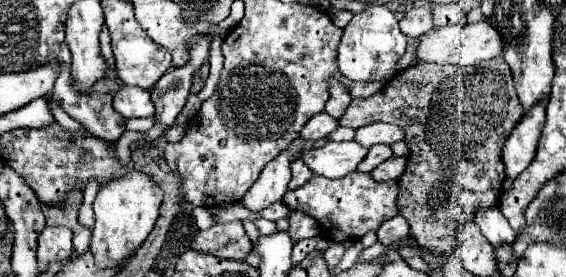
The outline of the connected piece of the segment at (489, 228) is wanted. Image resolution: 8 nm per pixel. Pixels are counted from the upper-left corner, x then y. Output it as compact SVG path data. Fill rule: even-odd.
M493 205L493 209L477 209L475 223L479 225L481 233L487 237L487 241L495 247L499 245L513 245L513 229L509 221L505 221L501 209Z

